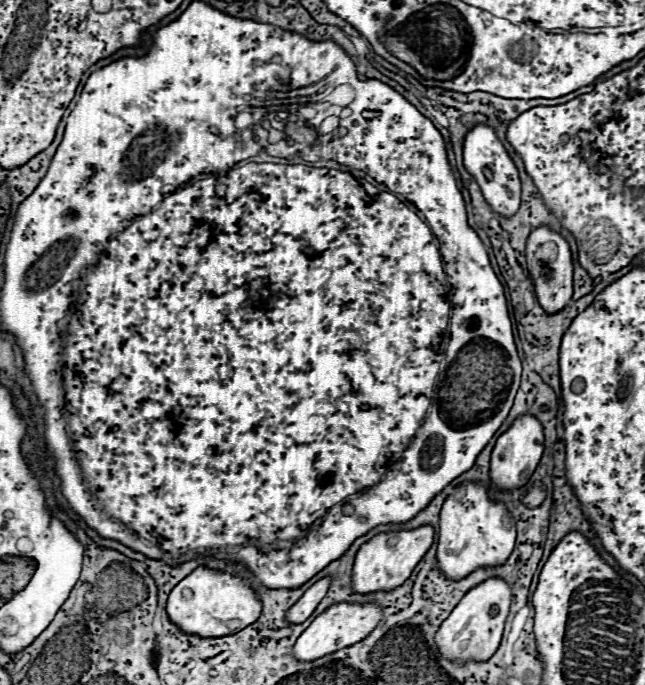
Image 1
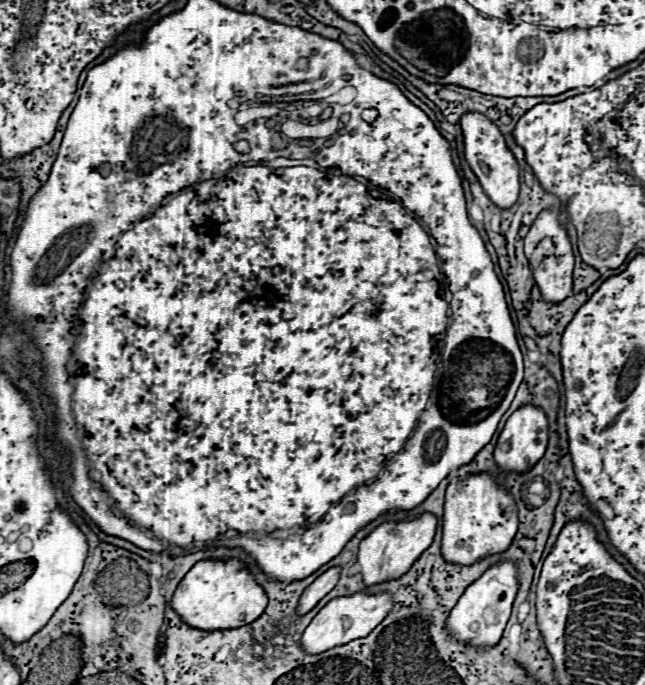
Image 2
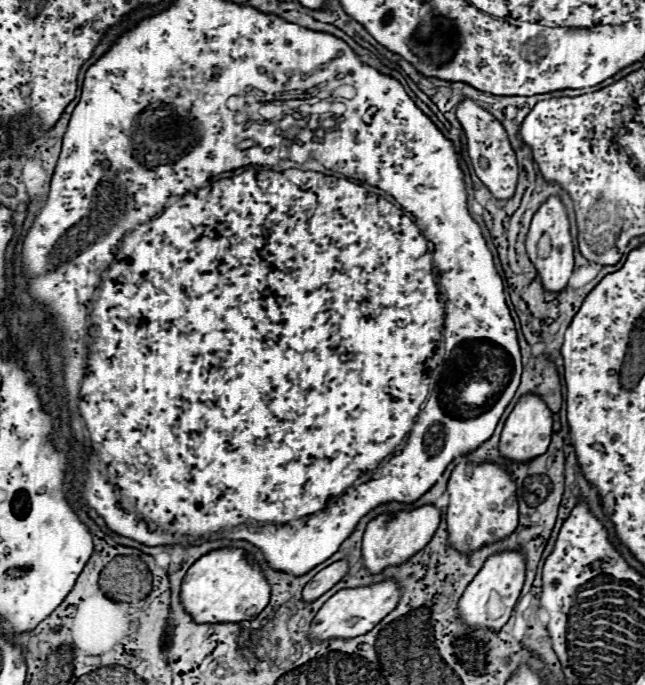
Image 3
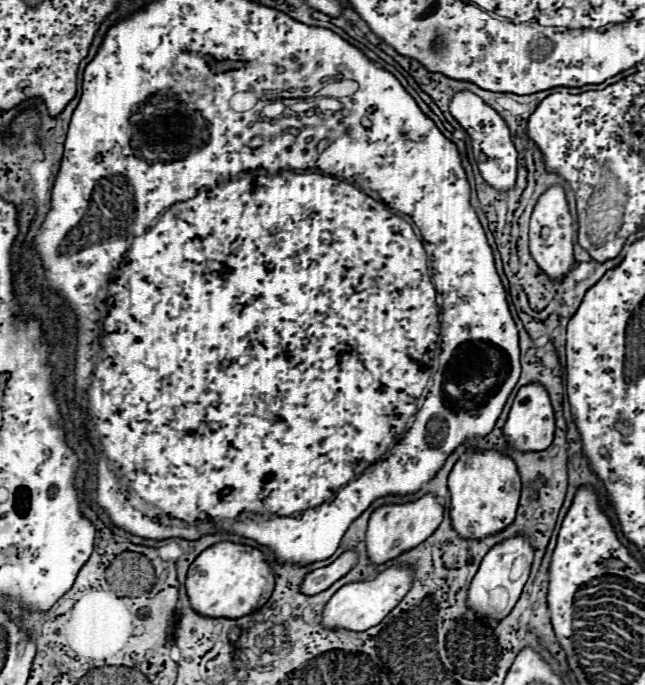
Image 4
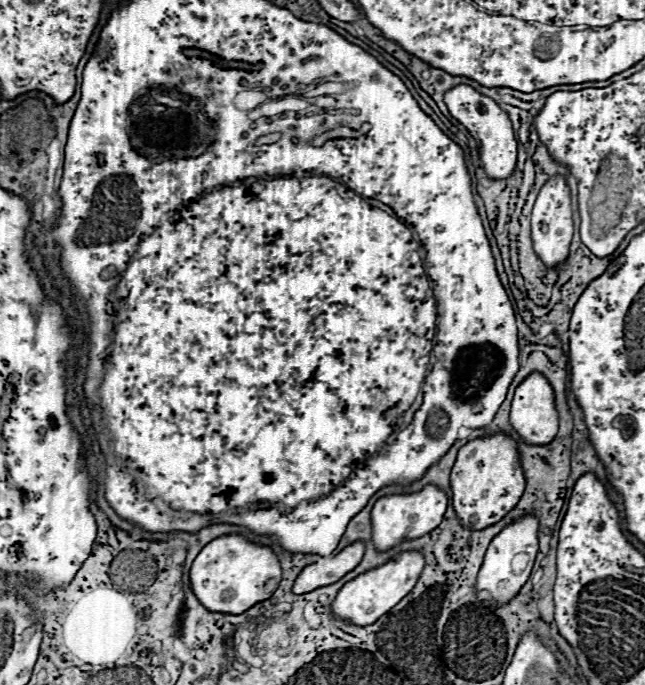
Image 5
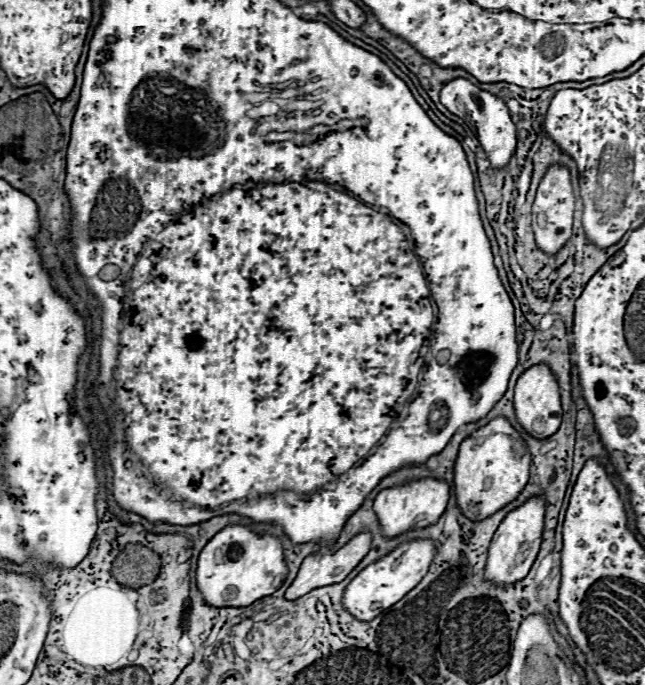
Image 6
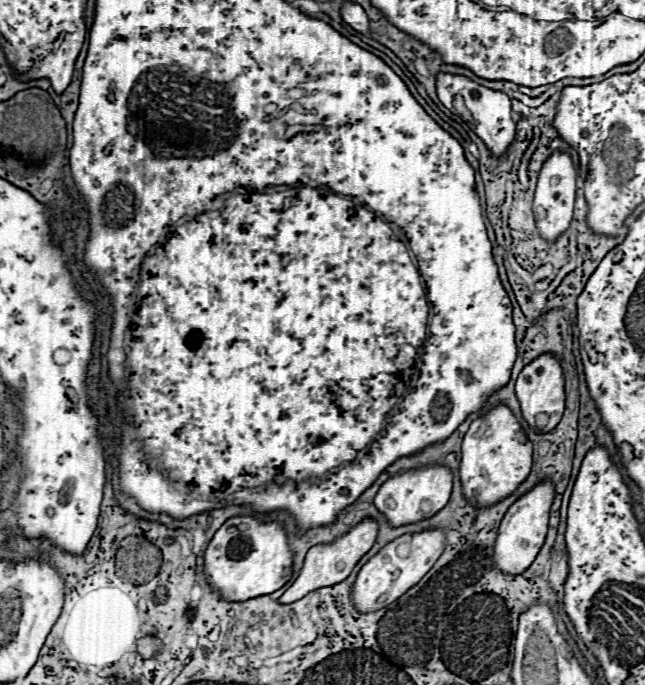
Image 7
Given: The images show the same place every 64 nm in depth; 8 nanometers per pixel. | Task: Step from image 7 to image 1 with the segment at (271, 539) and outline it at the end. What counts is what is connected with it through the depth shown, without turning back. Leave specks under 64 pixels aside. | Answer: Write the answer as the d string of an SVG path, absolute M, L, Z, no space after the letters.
M200 566L176 584L170 592L166 610L170 620L184 632L198 634L200 638L216 638L234 634L256 622L262 612L262 602L242 576L236 576L230 570L210 570Z

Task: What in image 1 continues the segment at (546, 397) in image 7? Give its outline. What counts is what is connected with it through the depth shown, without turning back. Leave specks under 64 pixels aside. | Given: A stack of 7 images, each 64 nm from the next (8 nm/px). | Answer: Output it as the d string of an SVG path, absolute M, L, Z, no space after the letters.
M522 414L518 416L510 428L498 436L496 446L492 450L492 458L490 458L490 480L494 484L496 490L510 490L510 488L518 488L524 486L528 482L528 478L532 476L532 472L536 470L540 458L544 452L544 426L542 422L534 416L534 414Z

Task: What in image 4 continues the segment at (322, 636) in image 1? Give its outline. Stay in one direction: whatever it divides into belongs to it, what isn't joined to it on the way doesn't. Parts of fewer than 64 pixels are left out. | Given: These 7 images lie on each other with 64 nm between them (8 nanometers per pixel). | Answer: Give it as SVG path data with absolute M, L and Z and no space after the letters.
M398 564L398 566L390 566L384 572L376 574L376 578L372 578L372 580L360 580L360 582L346 584L326 604L322 624L324 624L324 628L348 628L354 632L364 632L364 630L380 624L382 618L392 608L398 606L398 602L404 598L404 594L408 594L408 590L412 588L412 582L414 582L414 568L410 568L406 564Z

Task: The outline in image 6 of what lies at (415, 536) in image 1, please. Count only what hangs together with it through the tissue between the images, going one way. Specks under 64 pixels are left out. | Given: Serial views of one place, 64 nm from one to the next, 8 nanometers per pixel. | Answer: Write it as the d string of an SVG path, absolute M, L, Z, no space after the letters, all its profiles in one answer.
M420 478L410 480L402 486L392 486L382 490L374 500L374 512L382 524L382 534L386 538L398 536L412 528L424 528L428 524L434 524L440 514L444 512L450 498L450 484L442 478Z

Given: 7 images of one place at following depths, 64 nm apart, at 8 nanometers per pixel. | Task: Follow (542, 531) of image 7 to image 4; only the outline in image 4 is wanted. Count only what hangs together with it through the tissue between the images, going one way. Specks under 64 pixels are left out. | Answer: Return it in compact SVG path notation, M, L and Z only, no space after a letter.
M524 534L504 538L496 546L492 546L492 550L484 556L480 570L476 572L476 576L470 584L470 590L468 590L470 610L474 610L486 618L502 620L518 602L520 592L522 592L522 588L528 580L530 568L532 568L532 560L534 560L534 548L532 548L528 536L524 536Z

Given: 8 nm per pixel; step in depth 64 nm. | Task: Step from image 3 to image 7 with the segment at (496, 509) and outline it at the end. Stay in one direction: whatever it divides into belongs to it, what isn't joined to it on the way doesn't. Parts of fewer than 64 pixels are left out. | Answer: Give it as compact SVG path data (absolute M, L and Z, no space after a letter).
M498 402L488 412L478 416L462 442L460 482L464 498L476 506L492 506L510 496L520 482L526 480L532 466L532 442L522 432L522 426L514 412Z

